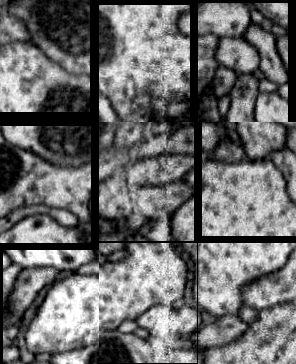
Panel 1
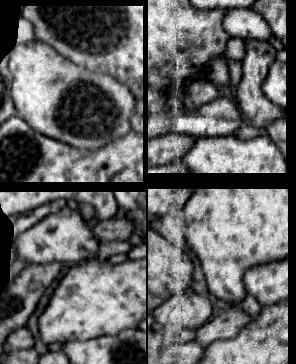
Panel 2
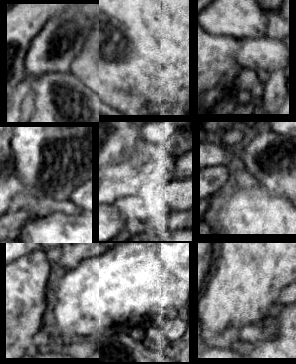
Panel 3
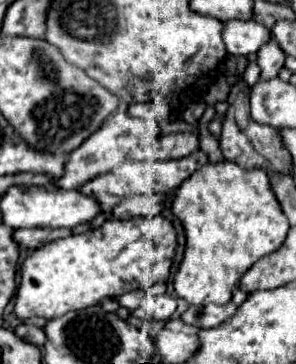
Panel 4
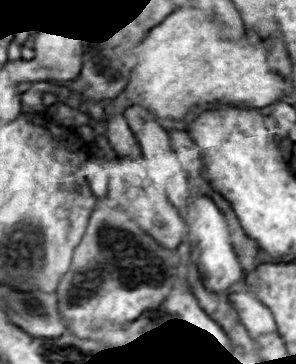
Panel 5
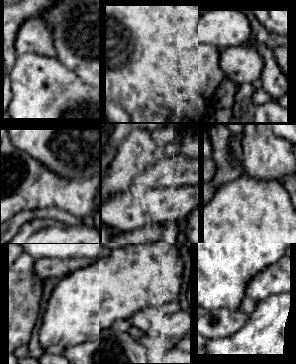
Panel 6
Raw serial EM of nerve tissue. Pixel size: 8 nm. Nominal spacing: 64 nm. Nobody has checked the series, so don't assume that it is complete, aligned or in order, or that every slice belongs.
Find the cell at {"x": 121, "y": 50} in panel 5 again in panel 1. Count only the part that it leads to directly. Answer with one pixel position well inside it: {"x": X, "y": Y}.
{"x": 260, "y": 136}

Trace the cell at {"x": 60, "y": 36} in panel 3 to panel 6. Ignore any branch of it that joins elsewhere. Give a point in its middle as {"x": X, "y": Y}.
{"x": 35, "y": 36}

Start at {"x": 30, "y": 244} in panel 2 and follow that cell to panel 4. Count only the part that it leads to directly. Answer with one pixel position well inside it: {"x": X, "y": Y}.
{"x": 24, "y": 206}

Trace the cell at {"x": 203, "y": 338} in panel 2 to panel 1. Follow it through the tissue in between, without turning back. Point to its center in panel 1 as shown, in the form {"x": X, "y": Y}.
{"x": 225, "y": 329}

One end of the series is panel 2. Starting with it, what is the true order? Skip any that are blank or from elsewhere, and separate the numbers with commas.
2, 1, 6, 4, 5, 3

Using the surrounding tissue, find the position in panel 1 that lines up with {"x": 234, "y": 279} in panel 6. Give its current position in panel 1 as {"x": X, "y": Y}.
{"x": 241, "y": 288}

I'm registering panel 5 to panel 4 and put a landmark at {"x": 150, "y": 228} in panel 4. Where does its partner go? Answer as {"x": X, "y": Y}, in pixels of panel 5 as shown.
{"x": 209, "y": 146}

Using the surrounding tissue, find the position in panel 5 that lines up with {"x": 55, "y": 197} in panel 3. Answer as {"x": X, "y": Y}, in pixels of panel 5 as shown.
{"x": 177, "y": 264}

